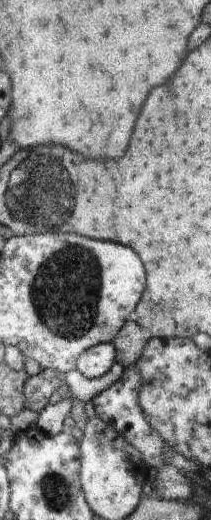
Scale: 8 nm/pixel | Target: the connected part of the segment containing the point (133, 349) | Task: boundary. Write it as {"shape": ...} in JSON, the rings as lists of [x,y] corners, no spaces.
{"shape":[[[134,320],[123,323],[123,327],[112,341],[117,349],[117,361],[125,367],[137,364],[147,341],[151,338],[150,332],[139,327]]]}

